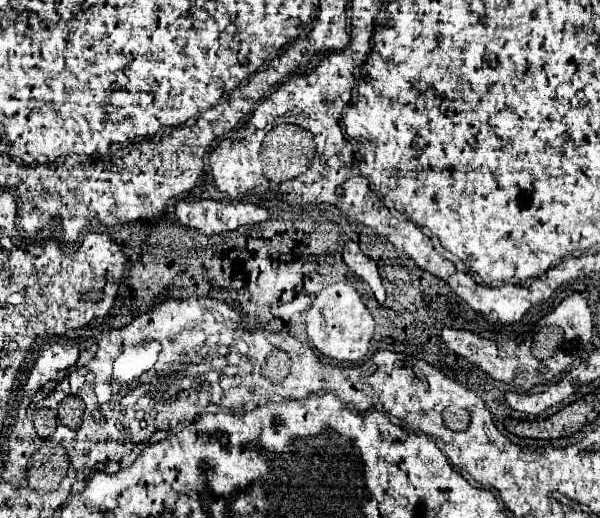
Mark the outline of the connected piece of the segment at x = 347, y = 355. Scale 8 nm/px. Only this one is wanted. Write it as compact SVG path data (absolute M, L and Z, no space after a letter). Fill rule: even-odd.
M333 283L323 289L307 311L307 335L319 353L325 357L357 363L369 351L369 341L375 331L375 321L351 283Z

